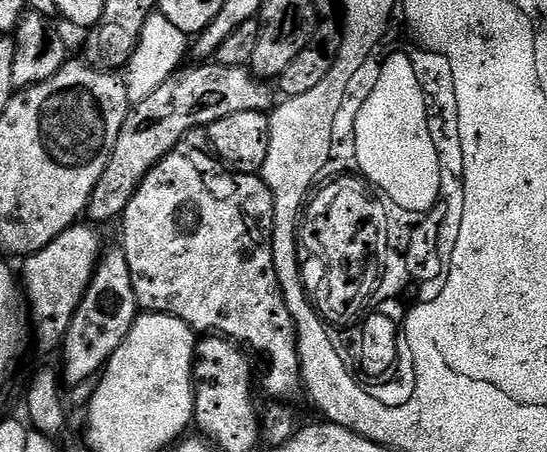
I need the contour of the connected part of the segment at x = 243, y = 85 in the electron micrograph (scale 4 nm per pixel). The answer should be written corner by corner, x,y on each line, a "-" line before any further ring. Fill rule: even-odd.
215,60
193,65
197,66
186,65
172,74
159,88
155,88
155,92
151,92
151,96
147,96
147,100
139,100
130,105
128,112
125,113
123,128
119,128
119,140
115,140
115,148
107,160
107,168
103,168
103,176
99,176
99,184
95,184
95,192
91,192
87,211
90,223
102,224
101,222
109,222
112,218
113,221
120,219
125,213
127,204
131,204
131,196
135,196
147,172
171,153
186,134
208,128
215,120
223,120
223,116
231,116
231,112
268,111
274,105
274,91
272,89
269,91
265,87
268,85
254,77
246,67
221,66

